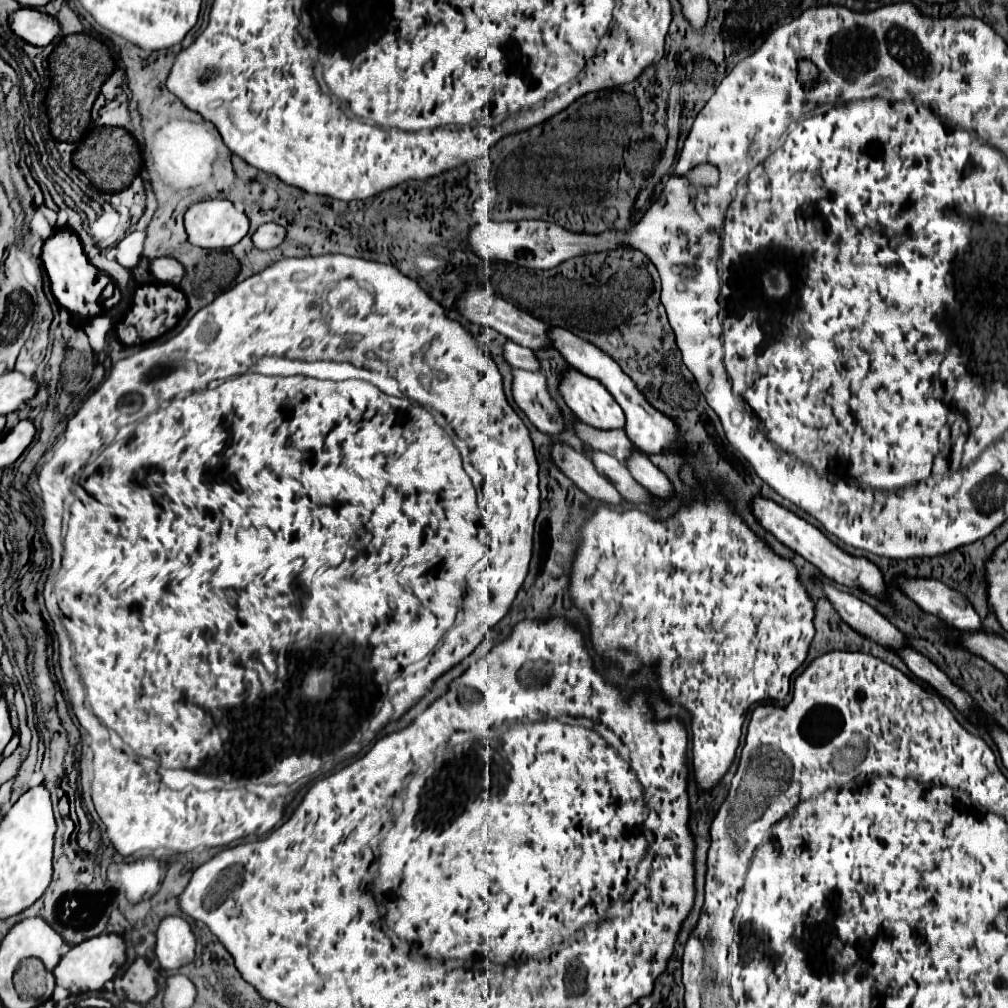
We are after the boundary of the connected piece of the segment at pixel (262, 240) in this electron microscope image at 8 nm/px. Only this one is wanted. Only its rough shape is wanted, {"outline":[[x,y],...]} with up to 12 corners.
{"outline":[[261,224],[251,238],[259,250],[279,246],[287,232],[283,226]]}

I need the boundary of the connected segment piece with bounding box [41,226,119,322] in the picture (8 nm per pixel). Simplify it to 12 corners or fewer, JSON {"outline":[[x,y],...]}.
{"outline":[[67,226],[45,240],[41,260],[55,300],[73,320],[119,302],[109,276],[87,260]]}

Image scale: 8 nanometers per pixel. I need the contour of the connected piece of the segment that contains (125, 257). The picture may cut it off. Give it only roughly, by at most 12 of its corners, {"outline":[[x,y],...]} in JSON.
{"outline":[[131,232],[117,244],[115,260],[131,270],[143,252],[145,232]]}

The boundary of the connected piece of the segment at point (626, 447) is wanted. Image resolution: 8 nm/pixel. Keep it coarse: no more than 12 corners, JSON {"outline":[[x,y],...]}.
{"outline":[[579,420],[573,428],[583,444],[619,462],[633,452],[623,430],[599,430]]}

